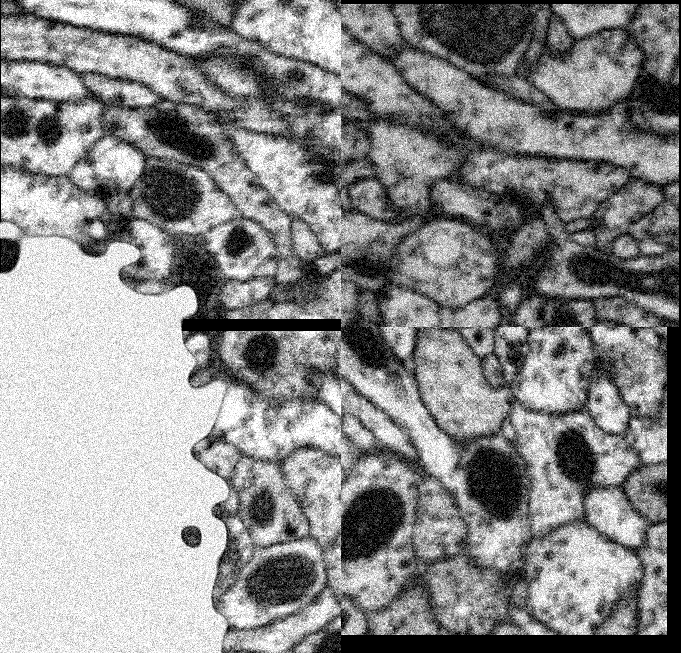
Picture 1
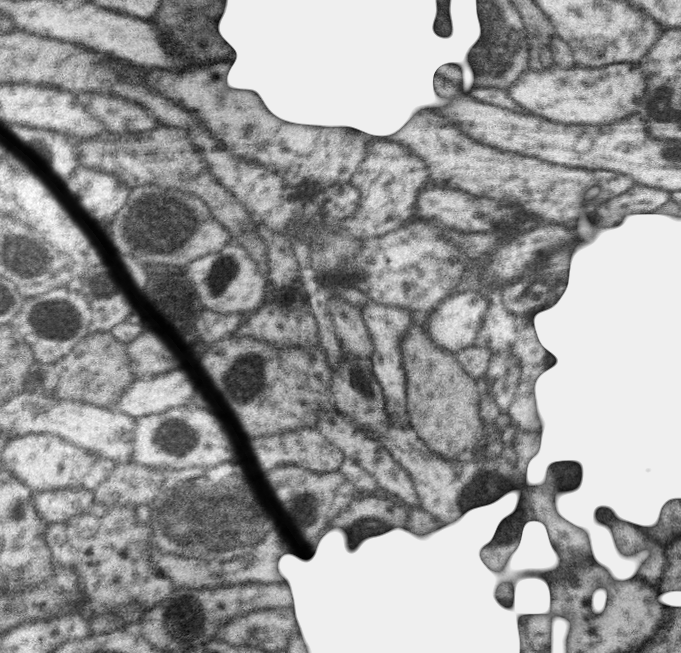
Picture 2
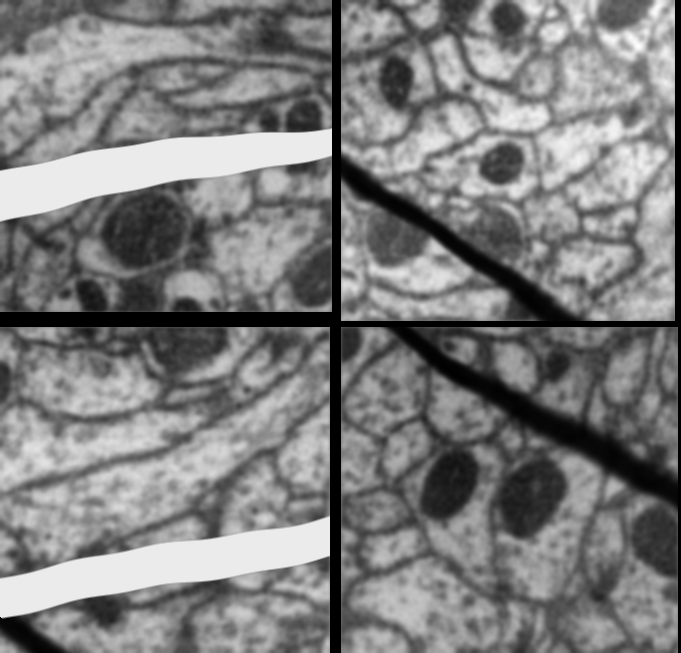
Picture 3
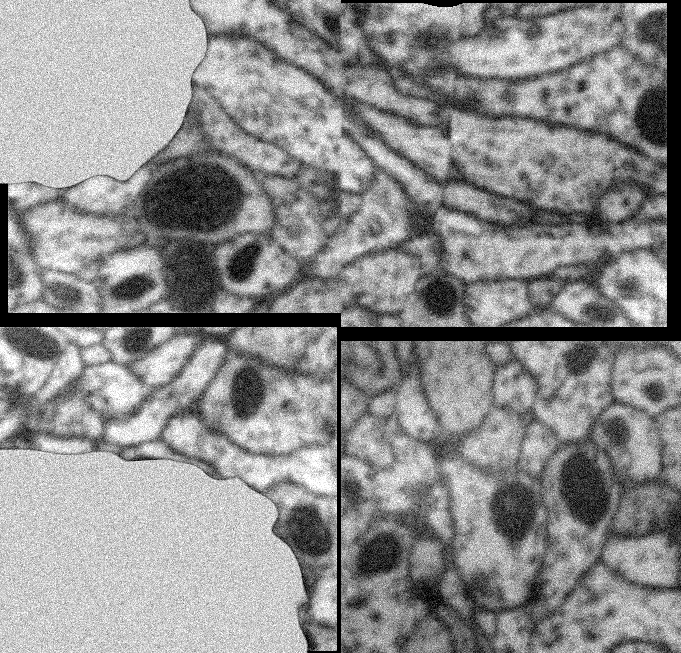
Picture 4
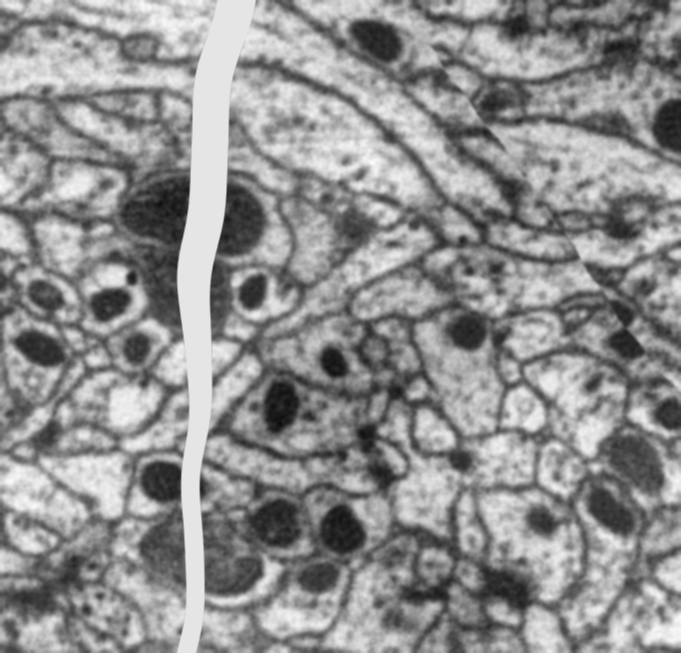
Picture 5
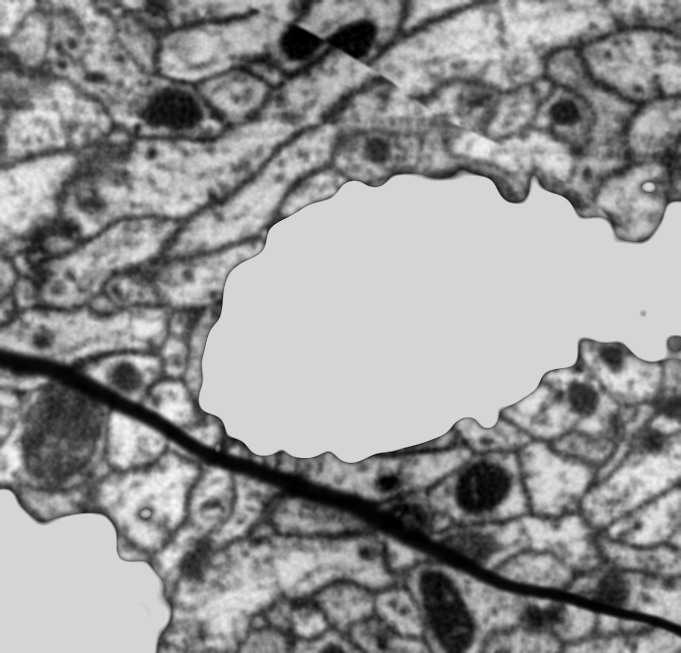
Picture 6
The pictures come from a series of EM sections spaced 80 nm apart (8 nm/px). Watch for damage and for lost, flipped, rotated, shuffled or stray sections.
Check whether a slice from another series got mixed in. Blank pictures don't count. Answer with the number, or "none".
none

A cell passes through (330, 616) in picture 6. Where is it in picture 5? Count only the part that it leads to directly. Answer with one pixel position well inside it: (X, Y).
(386, 584)

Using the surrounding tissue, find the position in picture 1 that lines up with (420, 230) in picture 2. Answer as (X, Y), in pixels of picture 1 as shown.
(445, 230)

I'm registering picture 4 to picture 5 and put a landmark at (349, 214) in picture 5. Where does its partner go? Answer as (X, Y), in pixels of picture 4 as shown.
(331, 188)

